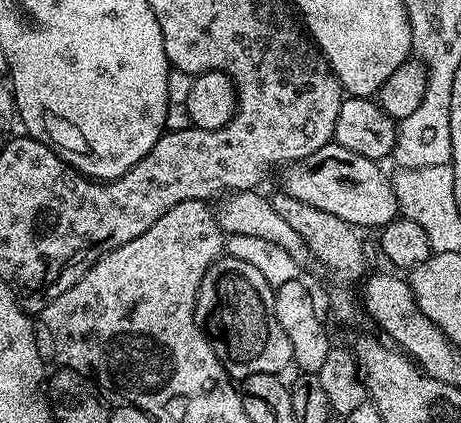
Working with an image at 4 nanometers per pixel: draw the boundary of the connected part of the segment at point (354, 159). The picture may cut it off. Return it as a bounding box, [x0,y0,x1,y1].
[280,143,399,231]

